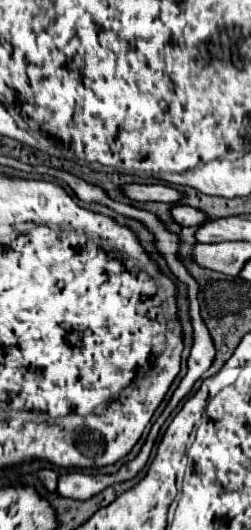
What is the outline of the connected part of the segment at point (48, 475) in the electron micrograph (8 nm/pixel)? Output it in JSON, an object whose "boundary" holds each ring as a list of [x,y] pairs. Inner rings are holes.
{"boundary":[[[42,468],[42,470],[38,472],[38,478],[44,482],[44,486],[46,486],[50,492],[56,490],[56,478],[58,478],[58,474],[56,474],[52,468]]]}

